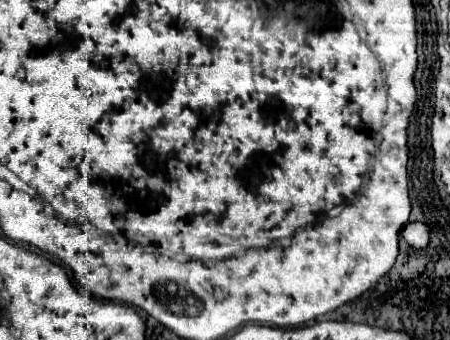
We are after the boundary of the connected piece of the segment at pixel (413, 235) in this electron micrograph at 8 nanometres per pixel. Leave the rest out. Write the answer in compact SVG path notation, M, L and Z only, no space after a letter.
M408 223L400 235L414 249L424 249L430 241L430 229L426 223Z

